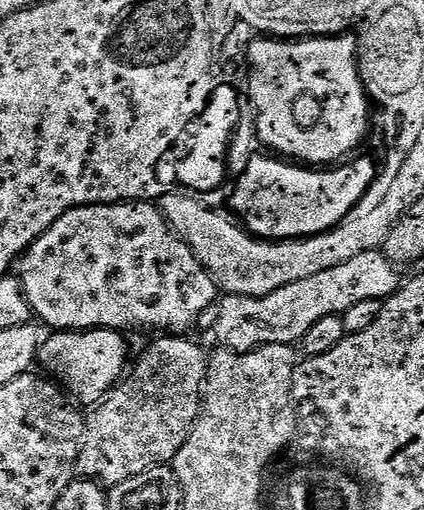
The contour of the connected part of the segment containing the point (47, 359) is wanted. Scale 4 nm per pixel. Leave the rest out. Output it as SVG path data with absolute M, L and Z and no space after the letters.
M117 329L54 331L43 340L37 360L47 369L45 372L55 382L60 383L61 388L75 402L83 406L97 407L106 400L108 394L123 380L127 372L126 341L122 337L125 336Z

